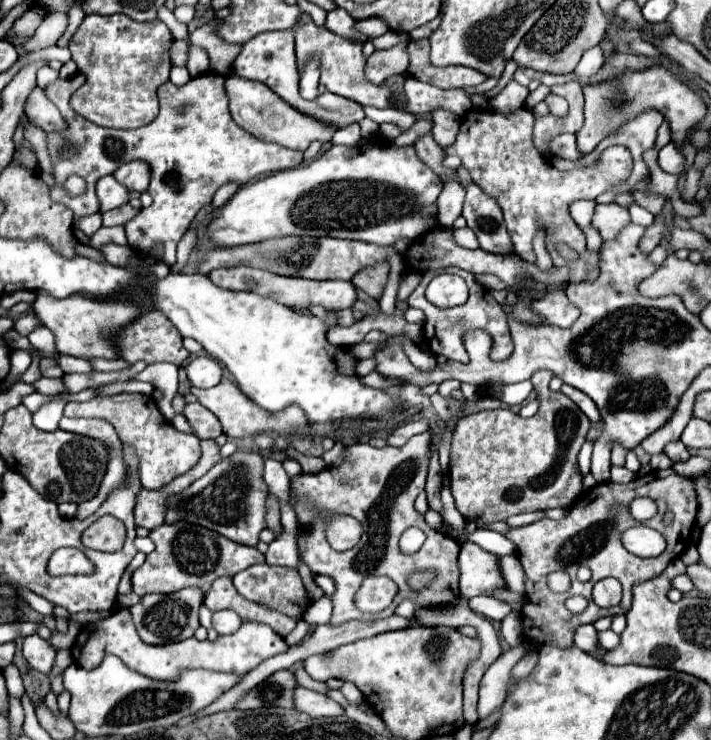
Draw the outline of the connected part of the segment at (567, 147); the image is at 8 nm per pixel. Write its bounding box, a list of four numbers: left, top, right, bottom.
[551,133,585,161]

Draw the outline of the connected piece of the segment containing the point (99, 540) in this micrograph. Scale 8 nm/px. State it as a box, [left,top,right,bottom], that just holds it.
[83,515,126,552]

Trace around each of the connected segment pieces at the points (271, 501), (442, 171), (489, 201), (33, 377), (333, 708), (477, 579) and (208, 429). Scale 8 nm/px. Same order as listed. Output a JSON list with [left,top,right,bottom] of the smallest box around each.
[[267,495,281,531],[415,135,459,179],[463,181,513,255],[19,356,42,384],[295,687,345,717],[458,541,525,613],[183,403,223,439]]

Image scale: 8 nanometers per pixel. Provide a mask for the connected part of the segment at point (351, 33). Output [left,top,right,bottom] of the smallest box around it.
[325,9,365,41]

